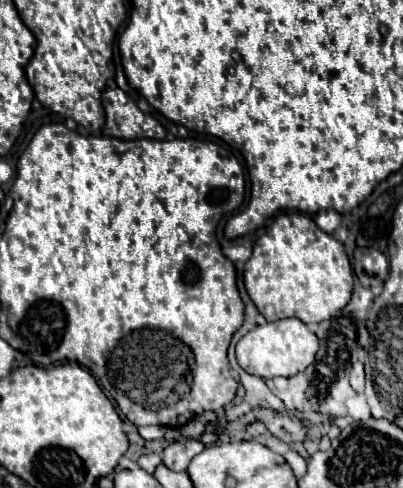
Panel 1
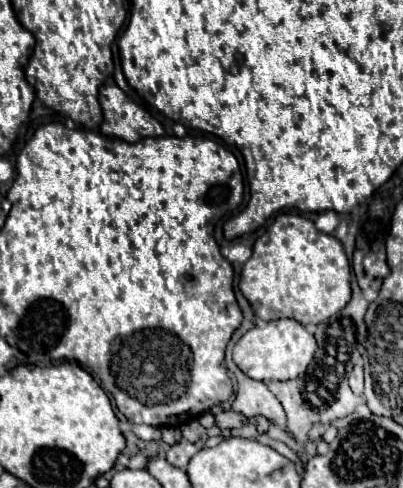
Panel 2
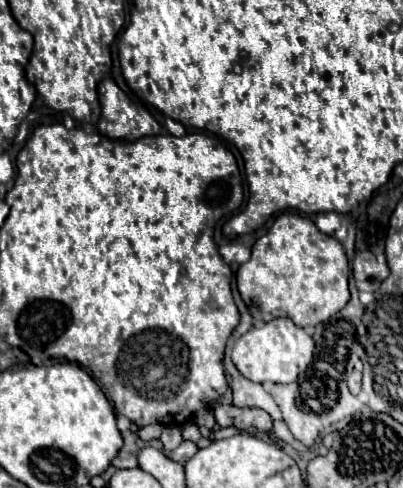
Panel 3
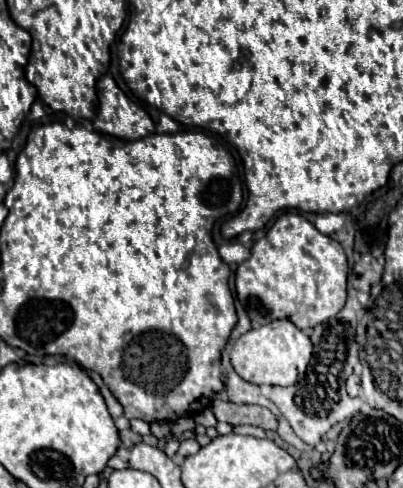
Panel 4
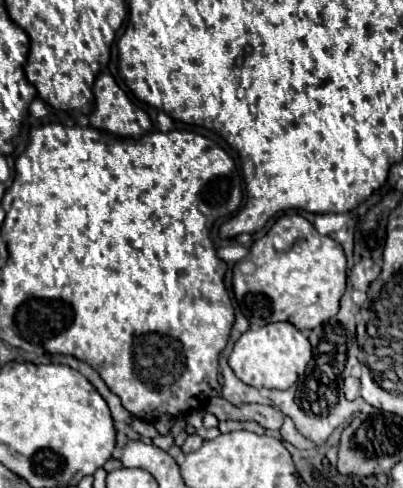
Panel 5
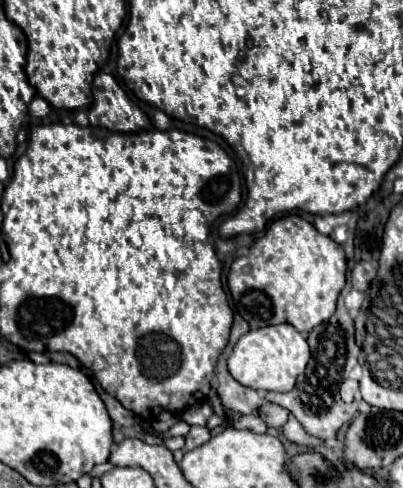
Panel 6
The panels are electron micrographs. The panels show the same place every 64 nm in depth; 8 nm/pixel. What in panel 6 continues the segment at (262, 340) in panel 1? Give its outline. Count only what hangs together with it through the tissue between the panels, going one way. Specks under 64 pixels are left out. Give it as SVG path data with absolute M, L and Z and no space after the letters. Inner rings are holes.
M290 324L278 326L264 326L258 330L250 330L236 342L230 358L228 358L228 372L240 384L266 390L266 392L290 392L296 384L296 378L304 372L310 360L310 348L306 338Z

